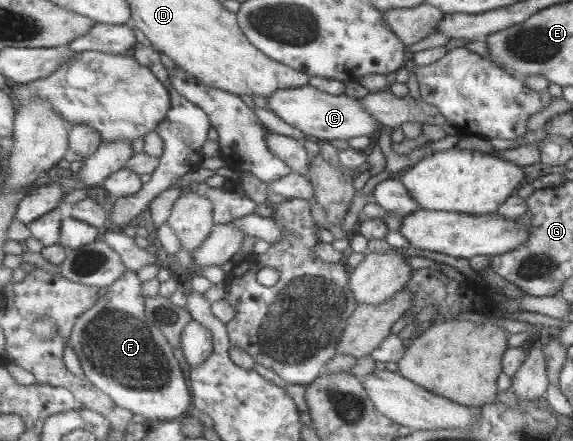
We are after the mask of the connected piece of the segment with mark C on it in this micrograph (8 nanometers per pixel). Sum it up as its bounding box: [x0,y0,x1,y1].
[268,84,383,140]

